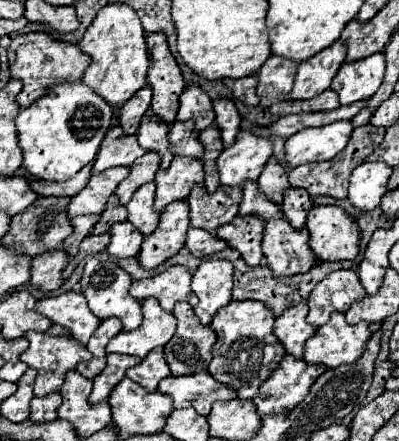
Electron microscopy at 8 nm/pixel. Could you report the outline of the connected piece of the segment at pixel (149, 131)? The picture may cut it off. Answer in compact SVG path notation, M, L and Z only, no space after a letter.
M147 113L141 121L141 127L137 131L139 143L143 149L157 149L161 153L161 169L167 169L169 163L173 161L171 145L169 145L169 125L163 119L157 119L155 115Z

